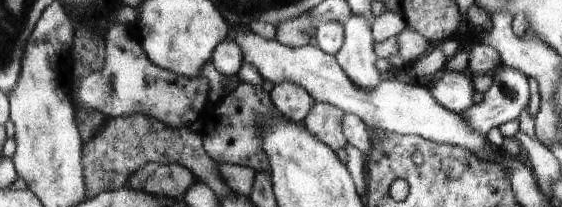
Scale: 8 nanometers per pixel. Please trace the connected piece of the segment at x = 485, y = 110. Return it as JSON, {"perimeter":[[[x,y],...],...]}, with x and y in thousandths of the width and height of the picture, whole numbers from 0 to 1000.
{"perimeter":[[[893,309],[891,329],[875,372],[879,401],[872,435],[861,454],[858,493],[854,502],[843,498],[833,536],[819,546],[819,560],[829,570],[836,618],[843,618],[843,638],[858,638],[858,657],[867,657],[874,618],[890,618],[891,604],[909,580],[929,580],[925,541],[932,522],[940,522],[943,493],[941,372],[925,338]]]}

